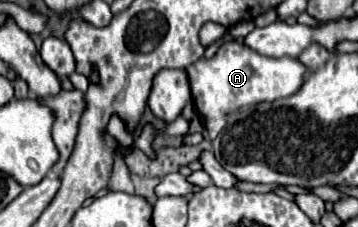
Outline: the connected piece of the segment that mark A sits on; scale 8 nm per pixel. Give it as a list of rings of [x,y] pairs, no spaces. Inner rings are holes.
[[[224,42],[212,58],[200,58],[196,64],[186,68],[192,100],[196,110],[204,118],[206,130],[214,140],[220,130],[226,126],[226,116],[236,112],[242,106],[256,104],[256,102],[272,102],[278,98],[286,98],[294,94],[302,82],[306,68],[294,58],[270,58],[254,52],[246,44],[240,42]]]

